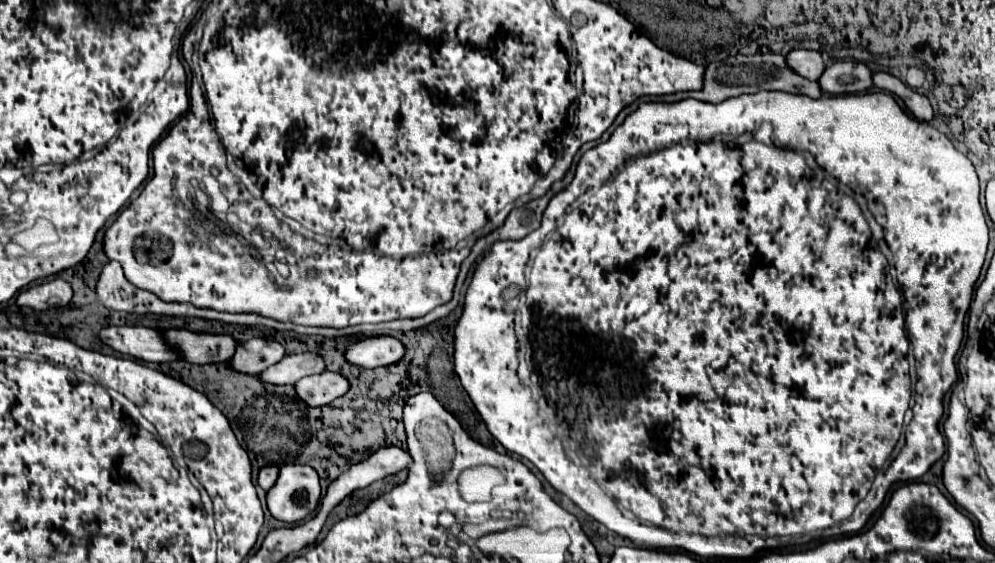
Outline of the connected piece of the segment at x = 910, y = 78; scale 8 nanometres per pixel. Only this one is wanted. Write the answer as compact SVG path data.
M908 69L908 73L906 73L906 83L912 87L912 89L920 89L922 85L924 85L924 81L926 81L926 73L922 71L922 69Z

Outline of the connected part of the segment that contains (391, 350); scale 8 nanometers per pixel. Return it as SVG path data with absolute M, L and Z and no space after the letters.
M388 335L366 337L366 339L350 345L346 351L346 359L350 363L356 363L366 369L392 365L392 363L400 361L404 355L406 355L406 347L398 339L388 337Z

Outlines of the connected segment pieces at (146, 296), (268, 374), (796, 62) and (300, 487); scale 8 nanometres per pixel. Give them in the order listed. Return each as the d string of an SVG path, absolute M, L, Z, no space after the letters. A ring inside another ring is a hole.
M110 261L102 273L100 273L100 279L98 279L98 285L96 285L96 293L98 293L98 299L104 303L104 307L108 309L114 309L114 311L124 311L124 313L156 313L156 315L186 315L186 317L202 317L202 319L216 319L216 321L224 321L224 323L236 323L236 325L266 325L270 329L276 329L276 331L296 331L296 333L304 333L304 335L324 335L324 337L338 337L338 329L316 329L316 327L298 327L298 325L290 325L290 323L278 323L278 321L270 321L266 317L260 317L260 315L250 315L250 313L238 313L238 315L232 315L232 313L220 313L220 311L214 311L214 309L198 309L194 305L186 305L186 303L164 303L160 301L154 293L150 291L144 291L144 289L138 289L136 285L132 285L124 273L122 273L122 267L118 261Z
M300 353L300 355L286 355L280 363L272 365L260 377L264 381L270 381L274 385L294 385L302 377L314 375L314 373L324 373L326 371L326 361L318 353Z
M796 49L796 51L790 51L788 55L788 61L790 61L790 67L806 77L806 79L818 79L824 69L826 69L826 61L822 57L820 51L810 51L810 49Z
M282 465L276 485L268 491L272 517L296 523L306 519L320 501L320 479L310 465Z

